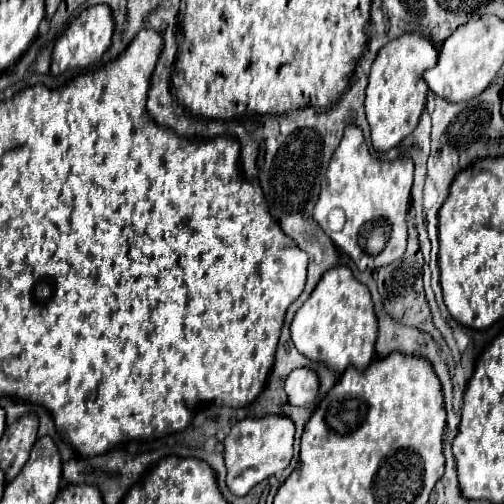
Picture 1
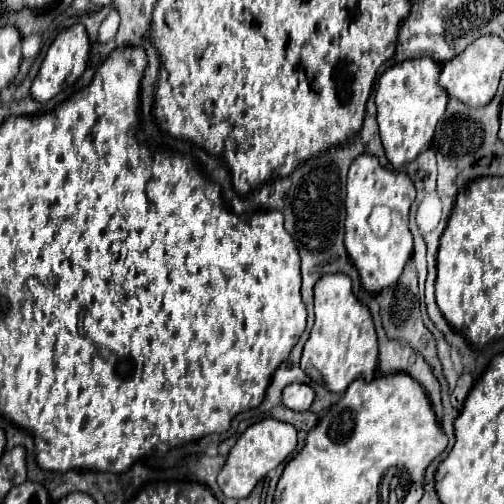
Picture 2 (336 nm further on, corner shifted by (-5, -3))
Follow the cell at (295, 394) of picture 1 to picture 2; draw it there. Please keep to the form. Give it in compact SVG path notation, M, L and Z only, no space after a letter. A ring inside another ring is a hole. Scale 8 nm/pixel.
M289 384L283 388L283 404L291 410L309 410L315 400L315 392L307 384Z

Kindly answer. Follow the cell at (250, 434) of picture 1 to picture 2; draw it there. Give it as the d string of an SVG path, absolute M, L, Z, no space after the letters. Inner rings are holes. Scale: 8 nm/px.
M265 418L253 426L249 426L241 438L235 442L235 446L229 450L227 462L223 464L219 476L217 476L217 484L219 488L225 492L227 498L245 498L251 494L251 490L255 488L255 484L267 476L269 470L277 468L297 446L297 430L287 424L287 422L279 422L275 418Z

